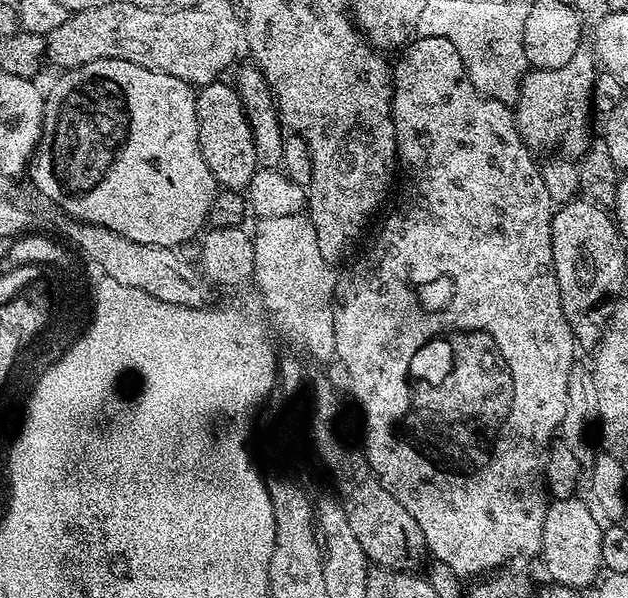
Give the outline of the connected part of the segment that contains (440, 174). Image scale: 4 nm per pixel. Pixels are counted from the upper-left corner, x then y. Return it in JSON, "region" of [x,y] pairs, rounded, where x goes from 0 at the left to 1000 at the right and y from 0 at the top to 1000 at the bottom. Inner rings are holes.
{"region":[[[667,59],[656,64],[653,70],[640,80],[642,94],[635,99],[635,107],[631,104],[626,112],[626,142],[627,156],[624,167],[624,192],[629,202],[629,221],[634,229],[635,264],[634,278],[648,291],[648,301],[642,306],[642,328],[635,333],[635,348],[618,363],[610,373],[610,381],[604,386],[604,395],[591,406],[591,415],[573,430],[567,440],[559,440],[548,450],[533,470],[533,585],[532,599],[537,597],[546,605],[546,614],[553,619],[553,634],[559,639],[559,661],[565,666],[565,674],[572,679],[572,687],[578,692],[578,742],[575,753],[584,763],[588,778],[594,784],[594,791],[604,794],[611,811],[619,818],[619,824],[626,824],[626,831],[632,831],[632,838],[639,838],[639,844],[645,844],[645,851],[651,851],[651,865],[658,865],[658,871],[664,871],[664,878],[670,878],[670,891],[680,906],[682,923],[694,936],[715,945],[721,957],[731,962],[734,970],[755,970],[758,965],[775,965],[783,958],[793,957],[806,945],[812,935],[833,935],[838,928],[857,930],[865,920],[861,911],[861,898],[868,885],[868,858],[871,856],[871,843],[874,839],[874,823],[868,813],[868,763],[873,759],[874,749],[879,746],[881,736],[885,732],[893,701],[900,692],[903,674],[903,659],[908,647],[908,627],[911,614],[917,610],[916,587],[919,589],[919,575],[916,559],[909,555],[906,537],[900,530],[900,517],[893,510],[893,483],[887,477],[887,463],[881,446],[881,403],[877,401],[877,363],[881,358],[881,341],[874,329],[874,316],[868,316],[868,303],[860,274],[852,274],[854,261],[849,258],[839,237],[830,229],[826,211],[820,201],[818,184],[809,174],[782,166],[777,159],[769,159],[753,142],[753,135],[747,135],[747,122],[740,115],[740,102],[734,102],[734,89],[728,89],[728,82],[721,75],[721,69],[715,69],[709,62],[677,62]]]}

